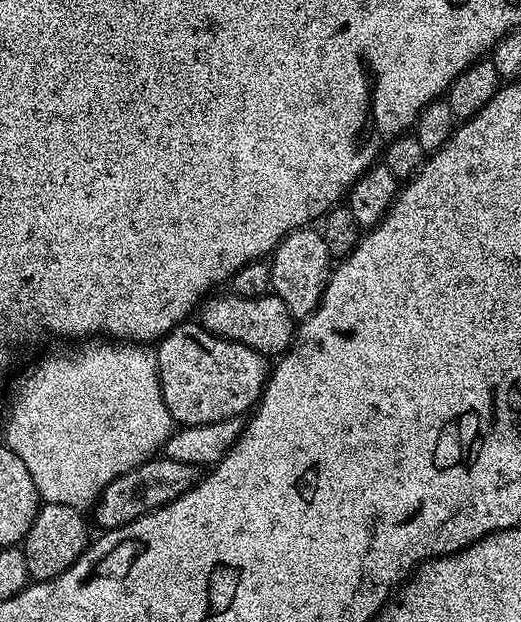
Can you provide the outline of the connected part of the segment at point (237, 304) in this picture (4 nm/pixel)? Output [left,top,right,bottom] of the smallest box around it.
[201,292,296,356]

